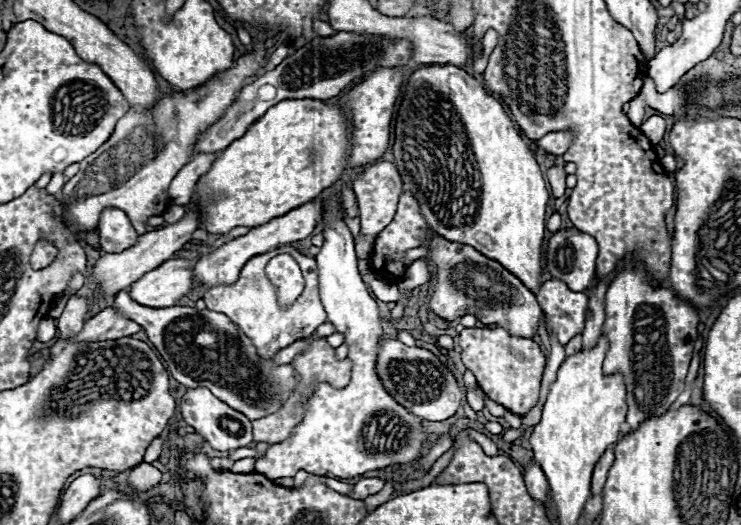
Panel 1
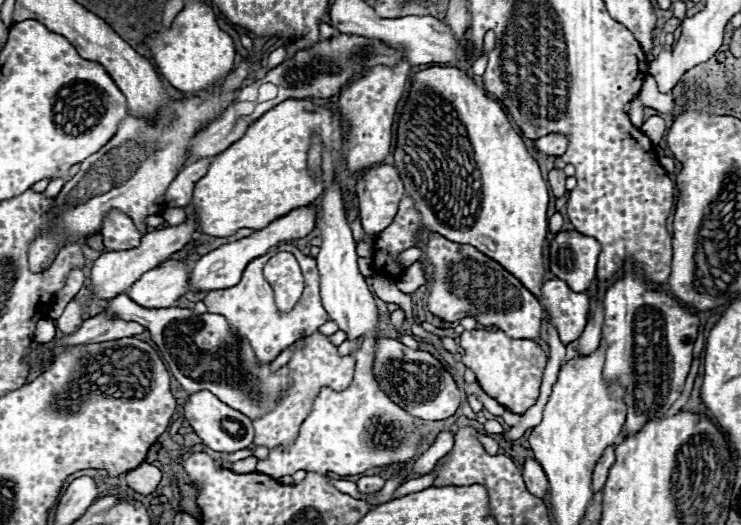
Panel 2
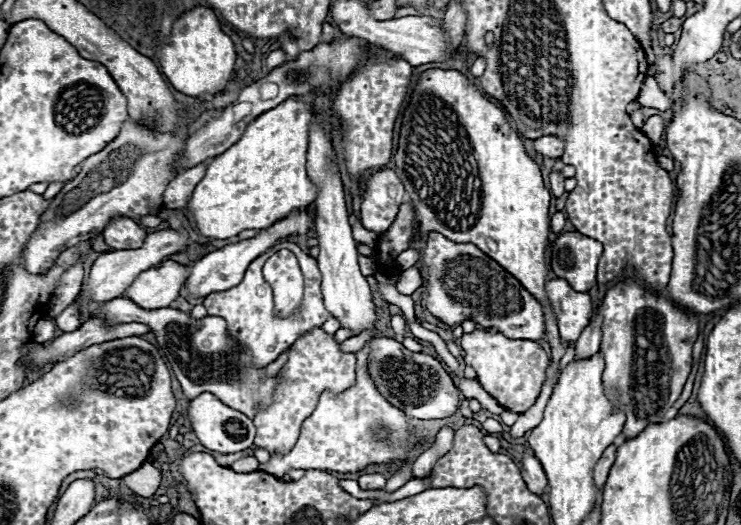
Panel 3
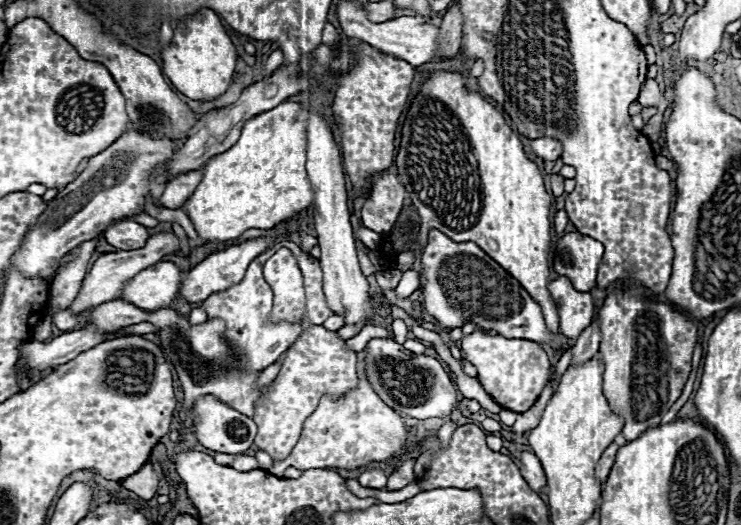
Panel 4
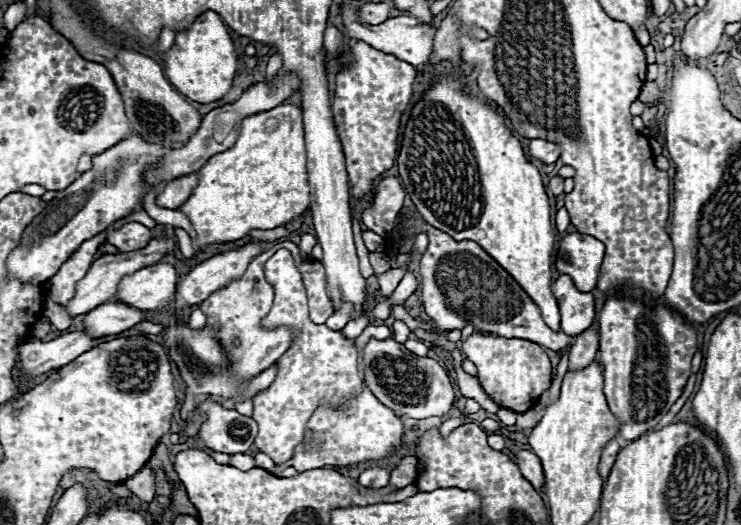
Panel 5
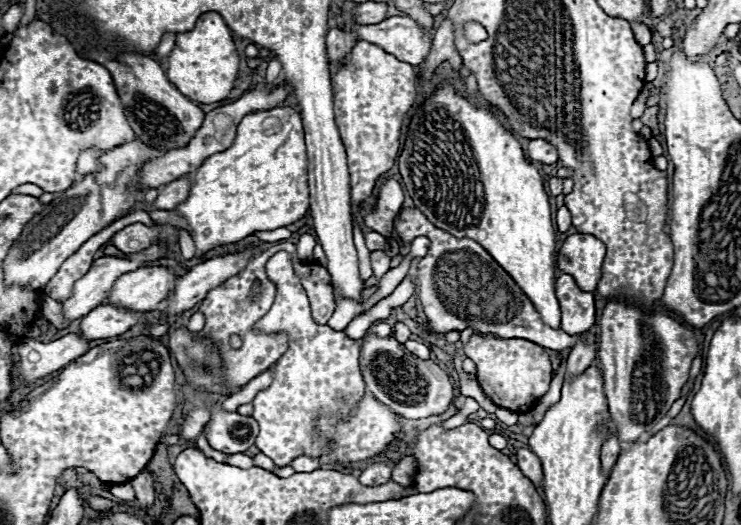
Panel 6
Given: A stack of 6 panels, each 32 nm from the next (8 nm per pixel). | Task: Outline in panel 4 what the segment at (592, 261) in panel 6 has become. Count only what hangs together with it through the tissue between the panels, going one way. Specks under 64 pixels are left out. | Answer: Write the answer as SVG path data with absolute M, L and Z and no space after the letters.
M580 232L564 234L554 252L554 270L568 276L576 290L590 292L596 286L596 272L602 260L604 246Z

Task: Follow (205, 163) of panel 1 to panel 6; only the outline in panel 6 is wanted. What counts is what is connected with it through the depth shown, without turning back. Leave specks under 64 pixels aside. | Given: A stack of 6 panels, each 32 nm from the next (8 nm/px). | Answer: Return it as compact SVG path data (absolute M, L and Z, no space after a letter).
M178 178L178 180L166 184L166 186L160 190L160 194L158 194L158 198L154 200L152 208L154 208L154 210L174 210L174 208L188 196L188 192L190 192L190 180Z

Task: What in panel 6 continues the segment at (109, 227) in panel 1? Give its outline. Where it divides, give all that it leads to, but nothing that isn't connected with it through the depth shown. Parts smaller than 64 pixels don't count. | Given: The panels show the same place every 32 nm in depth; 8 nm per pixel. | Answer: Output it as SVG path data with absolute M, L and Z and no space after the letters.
M272 108L272 110L260 110L254 114L248 114L242 118L238 124L236 138L230 148L224 152L216 152L210 158L204 160L200 168L190 172L188 176L192 180L190 192L184 202L180 202L172 212L180 214L188 228L172 226L172 224L154 224L154 226L144 226L144 224L130 224L116 232L112 236L112 242L118 250L124 254L138 254L150 248L152 244L166 244L166 246L176 246L178 244L178 232L186 230L194 238L196 246L196 258L204 256L212 248L218 246L228 246L244 240L246 236L252 236L254 232L268 232L276 228L284 228L300 220L308 206L310 206L310 194L308 194L308 164L306 164L306 150L304 150L304 132L302 132L302 120L300 114L294 108Z

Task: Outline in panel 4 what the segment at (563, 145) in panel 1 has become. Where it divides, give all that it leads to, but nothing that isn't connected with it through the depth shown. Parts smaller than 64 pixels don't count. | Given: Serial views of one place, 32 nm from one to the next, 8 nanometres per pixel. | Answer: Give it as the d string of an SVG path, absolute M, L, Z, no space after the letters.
M536 138L536 140L532 140L532 152L542 160L554 162L562 154L562 144L558 144L556 140L550 140L550 138Z

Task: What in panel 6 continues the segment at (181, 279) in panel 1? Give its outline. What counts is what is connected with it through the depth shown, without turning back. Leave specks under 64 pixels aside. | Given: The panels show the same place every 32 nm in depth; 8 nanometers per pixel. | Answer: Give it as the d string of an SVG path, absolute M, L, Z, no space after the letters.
M164 266L138 268L134 272L122 274L102 304L142 314L152 312L152 308L170 296L174 290L174 280L176 276L172 270Z

